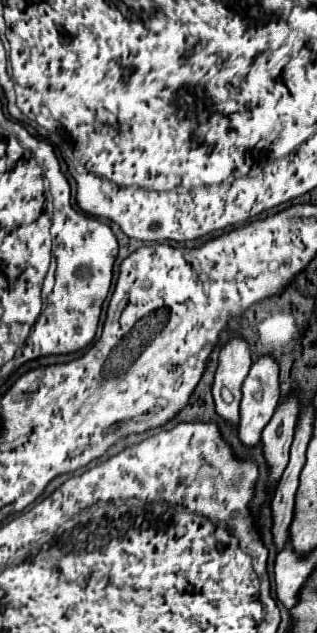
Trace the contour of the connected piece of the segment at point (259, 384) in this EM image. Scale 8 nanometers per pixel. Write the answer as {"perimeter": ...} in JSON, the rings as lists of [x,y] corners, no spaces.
{"perimeter":[[[273,355],[259,357],[243,381],[241,399],[241,419],[239,419],[239,439],[245,445],[257,445],[261,439],[263,425],[269,423],[277,401],[281,397],[279,389],[279,363]]]}

